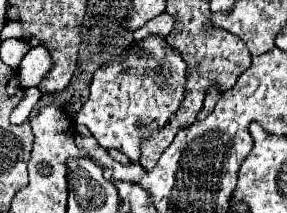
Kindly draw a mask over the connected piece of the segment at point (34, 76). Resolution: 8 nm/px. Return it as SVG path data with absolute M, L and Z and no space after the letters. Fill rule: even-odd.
M39 45L31 49L22 59L19 66L20 86L23 89L37 87L43 75L51 71L53 65L49 51Z

